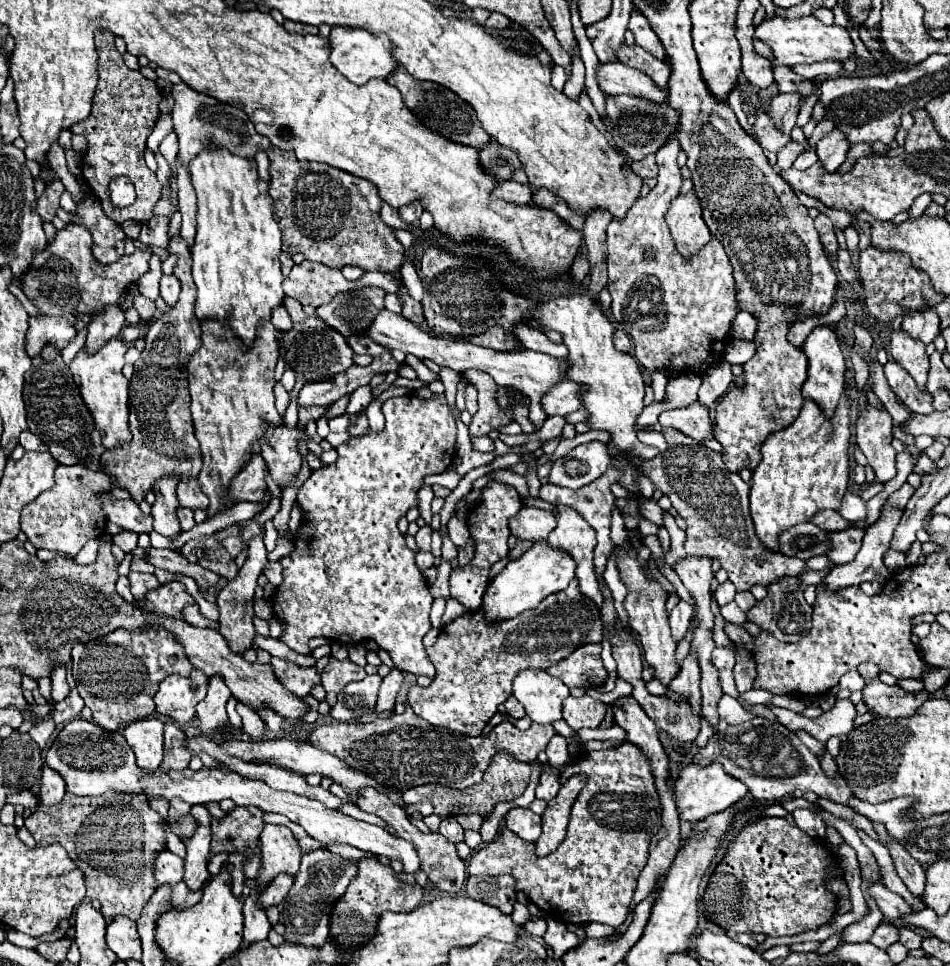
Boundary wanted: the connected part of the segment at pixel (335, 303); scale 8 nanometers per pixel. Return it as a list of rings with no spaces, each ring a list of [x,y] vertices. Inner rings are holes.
[[[362,287],[350,293],[340,293],[328,305],[316,309],[316,317],[320,317],[328,327],[336,329],[344,337],[364,333],[376,315],[384,309],[384,289]]]

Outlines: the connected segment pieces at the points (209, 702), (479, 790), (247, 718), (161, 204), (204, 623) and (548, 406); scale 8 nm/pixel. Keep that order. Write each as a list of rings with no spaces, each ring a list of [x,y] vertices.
[[[212,677],[208,685],[206,697],[198,705],[198,719],[202,723],[204,733],[218,733],[226,727],[228,715],[226,715],[226,701],[232,697],[228,687],[224,685],[224,679]]]
[[[496,755],[496,759],[492,759],[492,763],[488,765],[484,779],[468,789],[448,789],[448,787],[440,787],[440,785],[422,785],[422,787],[412,787],[404,793],[404,801],[406,803],[420,803],[420,801],[430,801],[434,805],[434,813],[438,817],[448,817],[454,813],[476,813],[476,815],[488,815],[492,813],[494,805],[500,801],[514,801],[516,797],[520,797],[524,793],[524,789],[530,783],[530,773],[532,767],[528,763],[516,763],[516,759],[512,759],[510,755]]]
[[[238,703],[236,711],[238,711],[240,717],[242,717],[244,733],[246,733],[248,737],[252,737],[252,739],[260,739],[260,737],[264,735],[264,731],[266,731],[264,721],[260,719],[260,715],[258,715],[256,711],[252,711],[250,707],[244,707],[244,703]]]
[[[164,187],[162,189],[162,197],[154,207],[154,213],[156,215],[172,215],[176,211],[178,211],[178,205],[172,203],[172,187]]]
[[[188,605],[184,609],[184,619],[186,619],[186,623],[190,623],[194,627],[214,627],[214,629],[218,629],[218,623],[212,623],[212,621],[208,621],[200,615],[198,605]]]
[[[566,379],[562,383],[556,383],[552,389],[548,389],[542,395],[540,403],[548,417],[552,417],[552,415],[564,417],[564,415],[580,409],[580,389],[570,379]]]

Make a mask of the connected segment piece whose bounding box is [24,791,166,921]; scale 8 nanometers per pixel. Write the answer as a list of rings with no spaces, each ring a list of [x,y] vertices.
[[[106,791],[106,795],[100,797],[76,797],[72,793],[66,793],[64,799],[58,805],[38,805],[36,811],[24,821],[24,825],[34,835],[36,845],[46,847],[56,841],[68,849],[70,859],[76,863],[76,867],[84,873],[86,879],[86,897],[96,899],[102,905],[102,915],[112,919],[116,915],[126,915],[132,921],[140,917],[142,907],[148,903],[150,895],[154,895],[152,887],[152,867],[156,861],[156,855],[164,851],[166,847],[166,833],[164,833],[164,819],[156,815],[156,811],[148,805],[148,799],[144,793],[118,793],[118,791]]]

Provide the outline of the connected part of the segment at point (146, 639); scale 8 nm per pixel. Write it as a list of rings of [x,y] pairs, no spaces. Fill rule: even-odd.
[[[149,621],[142,629],[118,629],[72,649],[76,689],[86,707],[92,709],[94,723],[106,731],[122,731],[122,727],[150,717],[154,713],[154,695],[160,681],[172,673],[188,677],[192,669],[180,641],[170,631],[156,628]]]

